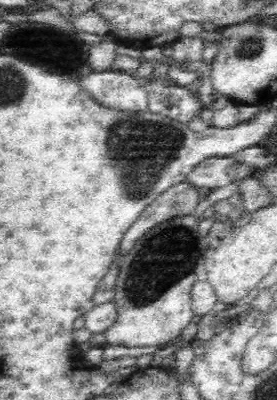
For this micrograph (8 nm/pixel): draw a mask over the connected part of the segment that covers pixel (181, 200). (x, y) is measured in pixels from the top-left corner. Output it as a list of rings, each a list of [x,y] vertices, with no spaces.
[[[183,182],[174,187],[170,187],[161,195],[158,195],[148,207],[138,215],[136,223],[124,233],[120,245],[118,245],[118,255],[126,257],[128,251],[132,249],[132,243],[145,233],[150,227],[156,226],[156,223],[162,222],[170,215],[180,215],[180,213],[193,212],[199,203],[197,188],[189,182]]]

